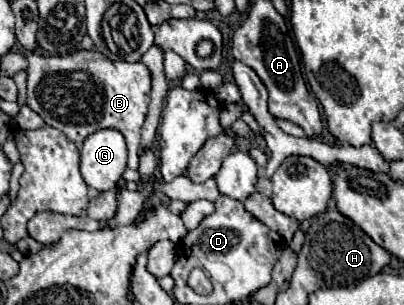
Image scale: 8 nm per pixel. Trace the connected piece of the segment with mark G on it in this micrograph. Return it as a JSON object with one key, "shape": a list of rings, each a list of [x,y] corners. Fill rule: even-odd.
{"shape":[[[100,129],[80,149],[80,173],[88,187],[114,189],[126,169],[126,141],[120,131]]]}

